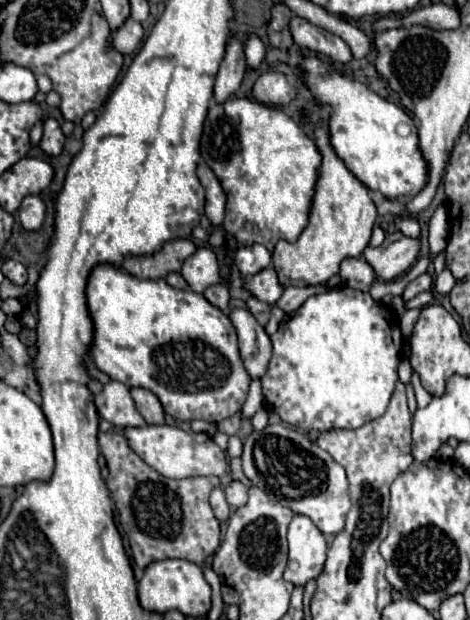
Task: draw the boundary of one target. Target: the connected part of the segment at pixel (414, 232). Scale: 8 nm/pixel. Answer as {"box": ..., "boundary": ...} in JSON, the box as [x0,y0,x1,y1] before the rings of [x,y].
{"box":[397,217,421,239],"boundary":[[[411,217],[397,219],[397,225],[399,225],[399,231],[405,233],[407,237],[411,237],[411,239],[419,239],[421,237],[421,229],[419,229],[419,223],[415,219],[411,219]]]}

